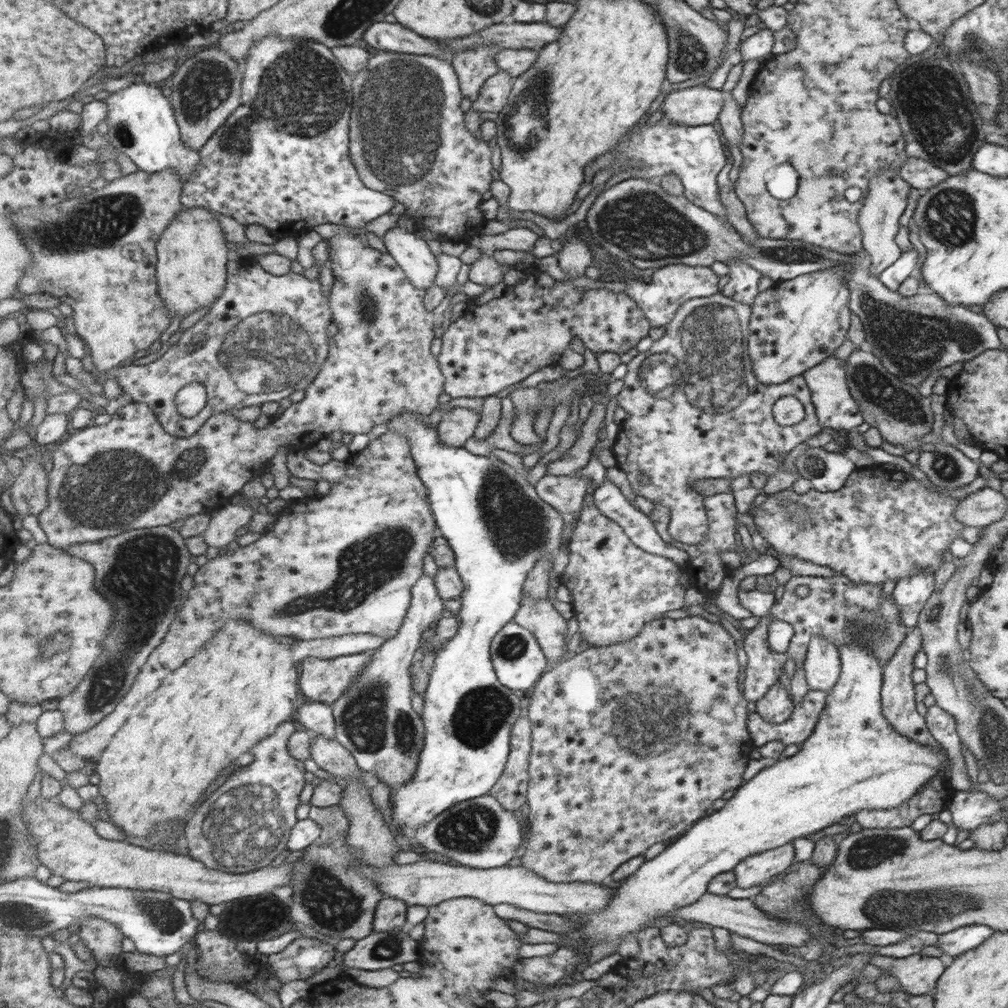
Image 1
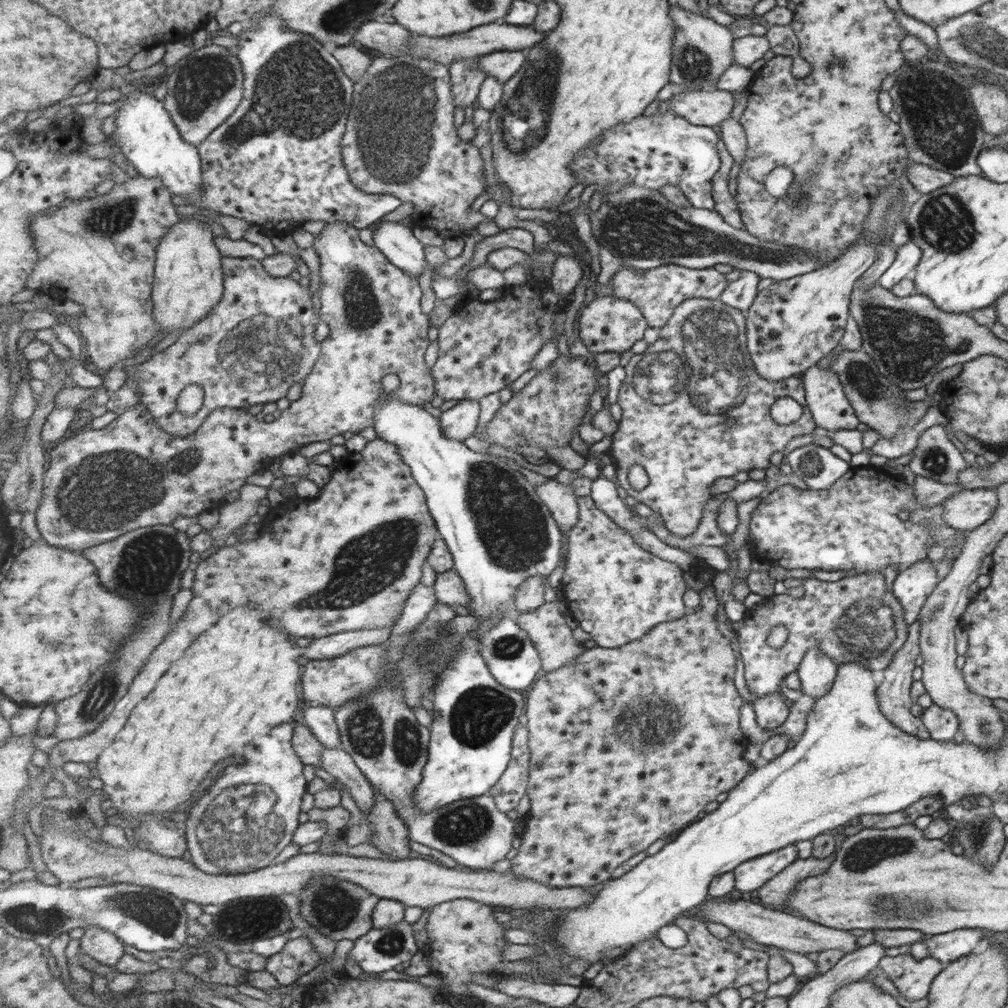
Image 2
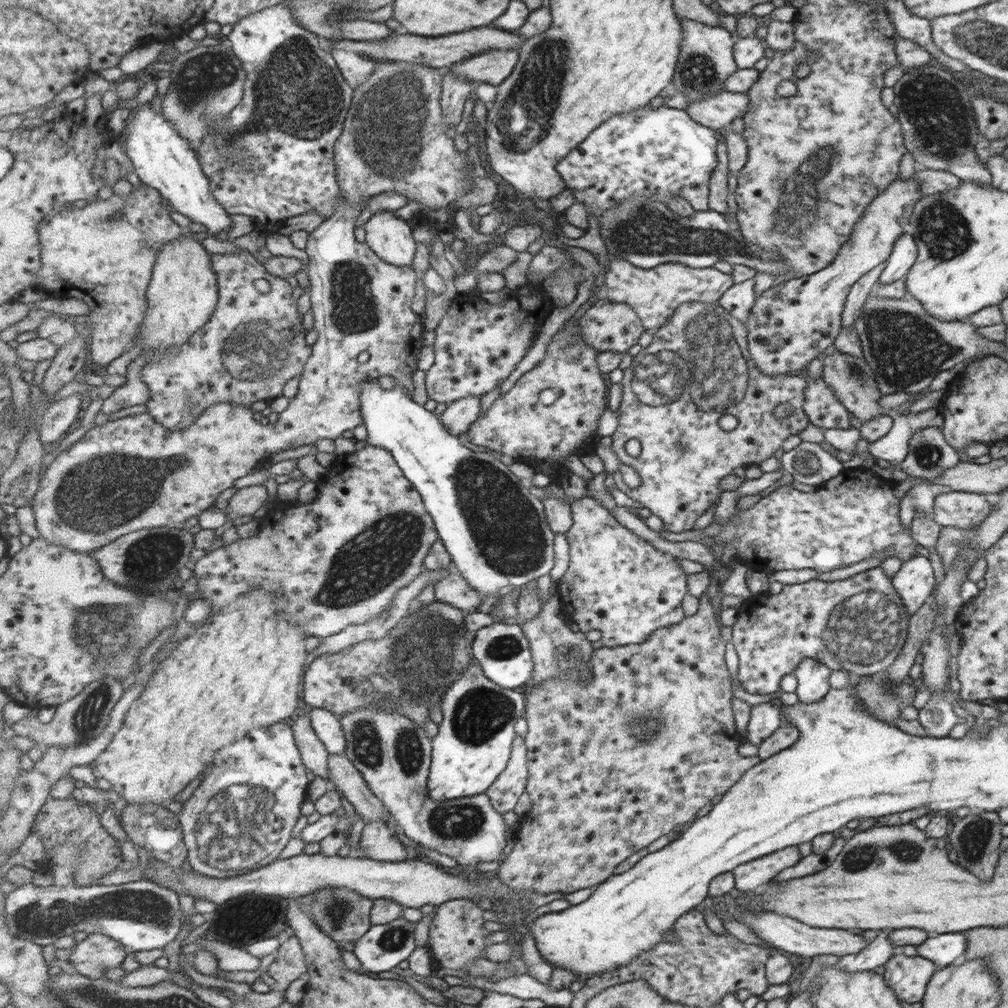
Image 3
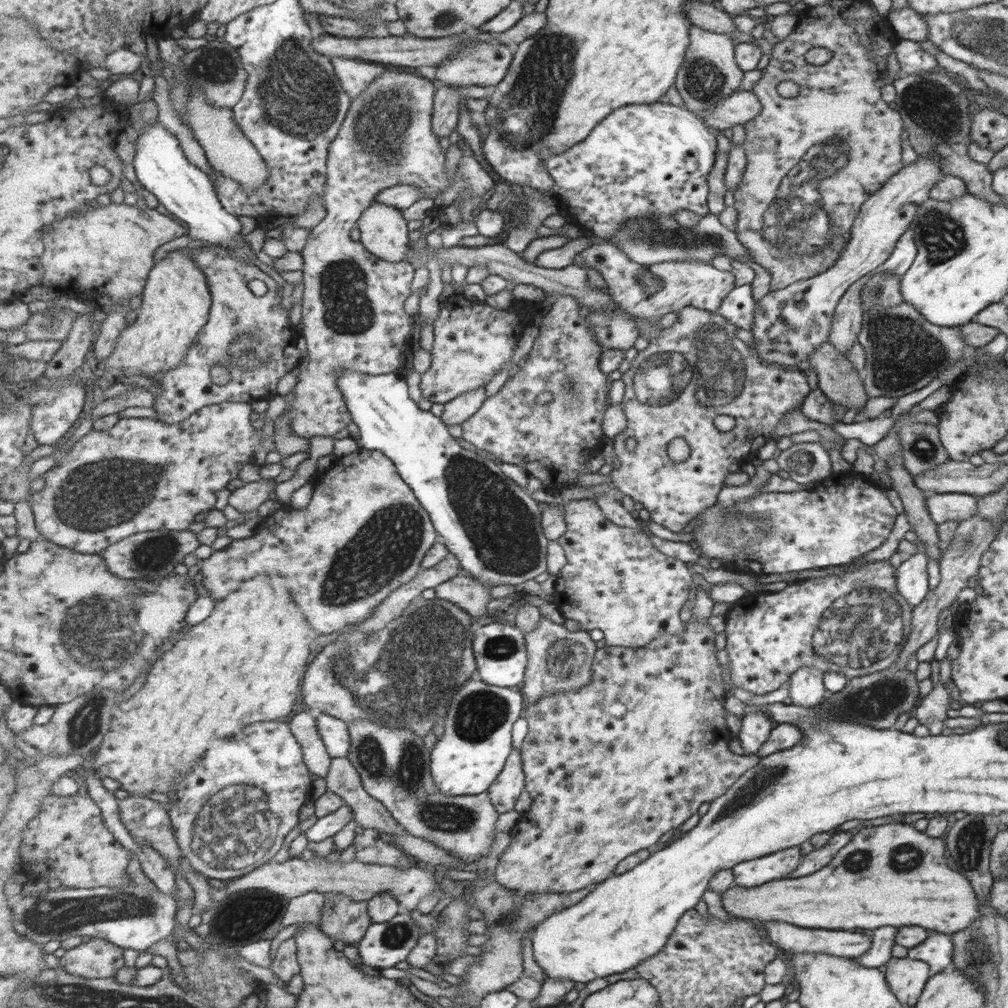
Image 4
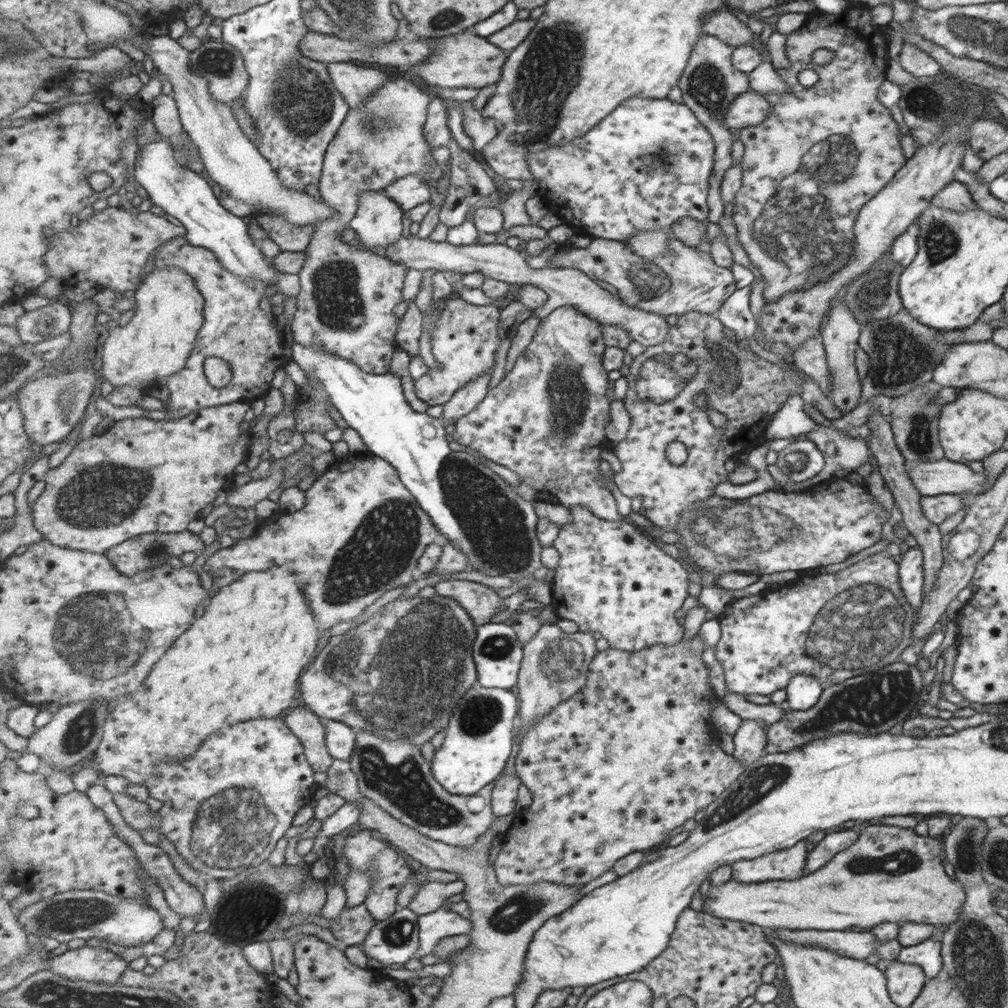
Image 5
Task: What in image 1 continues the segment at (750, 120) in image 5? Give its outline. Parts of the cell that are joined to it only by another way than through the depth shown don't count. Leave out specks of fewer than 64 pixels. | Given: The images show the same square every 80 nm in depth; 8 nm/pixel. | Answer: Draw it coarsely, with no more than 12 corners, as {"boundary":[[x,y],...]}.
{"boundary":[[702,84],[670,91],[661,119],[712,124],[727,96]]}

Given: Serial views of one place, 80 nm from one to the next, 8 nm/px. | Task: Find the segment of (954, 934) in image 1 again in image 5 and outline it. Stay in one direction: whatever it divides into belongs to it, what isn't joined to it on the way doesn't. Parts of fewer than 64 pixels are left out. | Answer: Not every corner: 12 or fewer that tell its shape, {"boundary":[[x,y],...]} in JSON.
{"boundary":[[939,940],[901,947],[894,960],[942,974]]}

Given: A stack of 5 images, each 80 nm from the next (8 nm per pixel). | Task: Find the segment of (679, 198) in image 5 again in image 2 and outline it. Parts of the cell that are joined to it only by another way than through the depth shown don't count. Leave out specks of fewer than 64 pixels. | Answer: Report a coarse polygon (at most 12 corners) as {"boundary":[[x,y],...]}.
{"boundary":[[636,116],[572,164],[603,195],[672,184],[715,210],[711,127]]}

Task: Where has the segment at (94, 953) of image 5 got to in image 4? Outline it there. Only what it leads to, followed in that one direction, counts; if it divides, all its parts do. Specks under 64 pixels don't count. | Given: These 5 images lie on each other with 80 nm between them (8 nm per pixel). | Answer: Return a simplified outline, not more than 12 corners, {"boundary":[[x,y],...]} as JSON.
{"boundary":[[92,938],[65,952],[60,965],[85,979],[115,978],[125,948]]}

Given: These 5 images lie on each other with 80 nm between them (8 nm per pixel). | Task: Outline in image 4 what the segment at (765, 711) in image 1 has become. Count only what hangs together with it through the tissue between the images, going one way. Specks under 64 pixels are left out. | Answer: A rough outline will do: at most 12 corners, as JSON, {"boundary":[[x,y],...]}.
{"boundary":[[760,710],[743,715],[735,734],[743,755],[758,755],[775,724]]}

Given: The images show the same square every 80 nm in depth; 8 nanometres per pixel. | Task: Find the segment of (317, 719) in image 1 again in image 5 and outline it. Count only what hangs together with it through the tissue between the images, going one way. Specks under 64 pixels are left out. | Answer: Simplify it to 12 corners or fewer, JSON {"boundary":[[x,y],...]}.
{"boundary":[[324,719],[326,743],[334,759],[350,760],[356,730]]}

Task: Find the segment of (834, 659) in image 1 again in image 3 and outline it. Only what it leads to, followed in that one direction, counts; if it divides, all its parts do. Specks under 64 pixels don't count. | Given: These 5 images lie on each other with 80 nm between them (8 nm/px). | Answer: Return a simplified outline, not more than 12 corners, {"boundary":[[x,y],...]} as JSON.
{"boundary":[[805,658],[792,671],[801,704],[828,694],[831,669]]}

